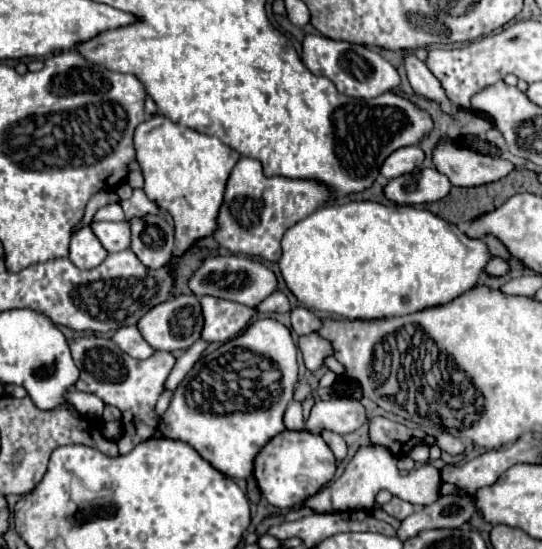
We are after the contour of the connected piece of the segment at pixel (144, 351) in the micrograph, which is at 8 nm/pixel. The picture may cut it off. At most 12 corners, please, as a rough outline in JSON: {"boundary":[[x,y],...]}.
{"boundary":[[121,327],[111,339],[135,359],[147,359],[153,349],[137,327]]}

